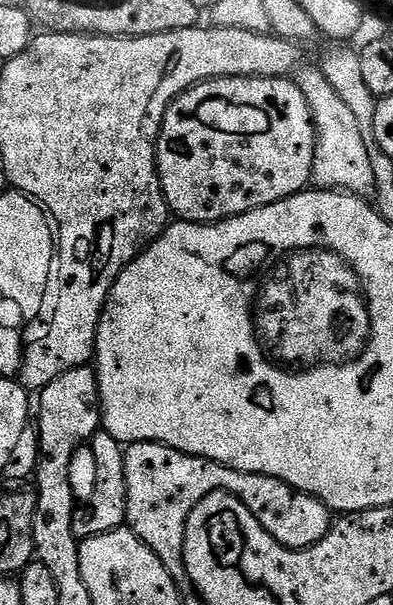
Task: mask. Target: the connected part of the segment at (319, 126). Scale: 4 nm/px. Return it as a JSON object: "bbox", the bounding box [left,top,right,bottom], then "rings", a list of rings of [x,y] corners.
{"bbox":[296,67,374,195],"rings":[[[314,67],[314,69],[306,69],[302,74],[300,73],[297,74],[296,84],[310,104],[317,137],[317,147],[313,159],[313,175],[311,177],[313,186],[319,189],[344,190],[356,195],[371,192],[374,176],[355,116],[344,104],[344,100],[337,95],[332,84],[328,83],[328,79],[322,74],[321,68]]]}

